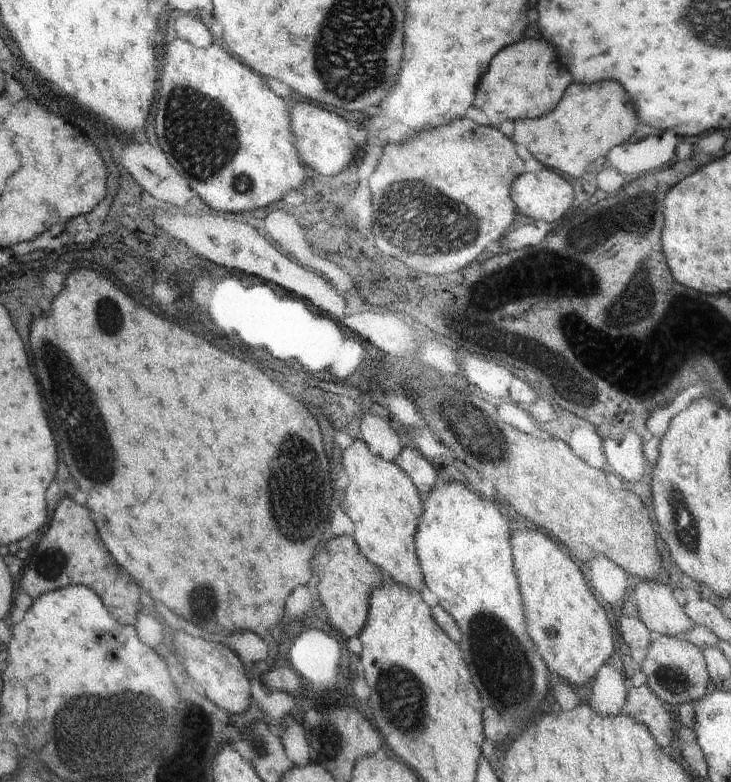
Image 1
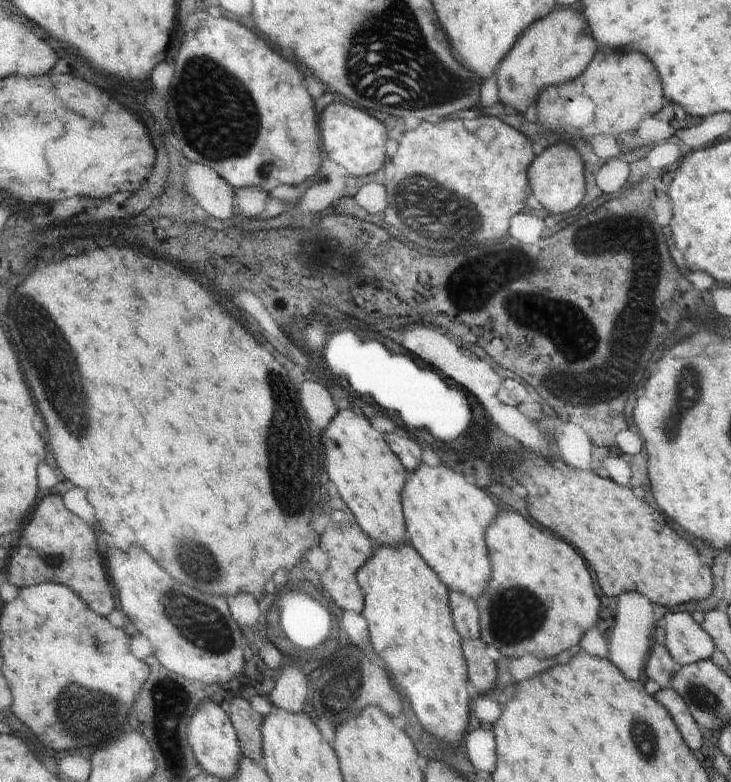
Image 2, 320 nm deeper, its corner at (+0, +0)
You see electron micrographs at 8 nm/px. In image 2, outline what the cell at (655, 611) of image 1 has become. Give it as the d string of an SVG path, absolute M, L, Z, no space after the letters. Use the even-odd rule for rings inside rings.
M660 610L660 623L666 631L665 647L678 667L710 659L715 644L689 612Z

